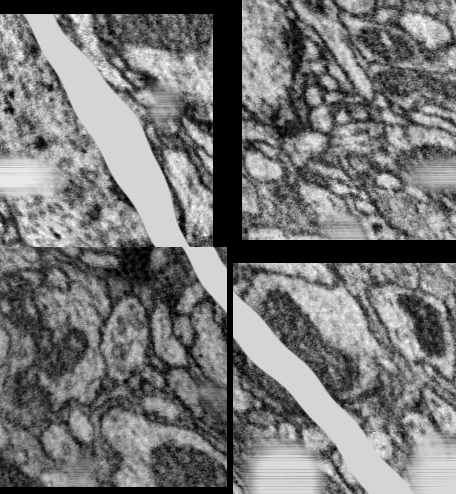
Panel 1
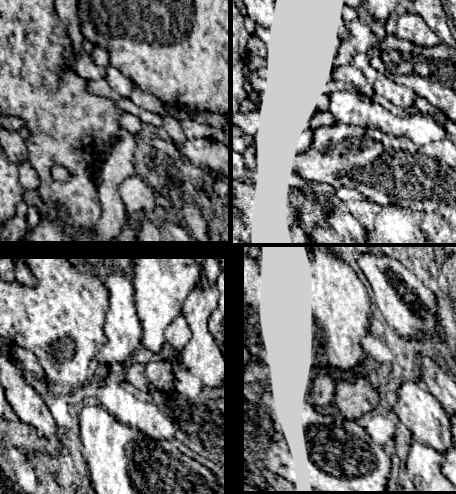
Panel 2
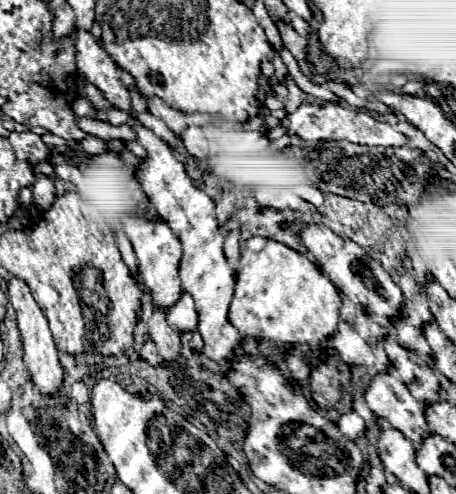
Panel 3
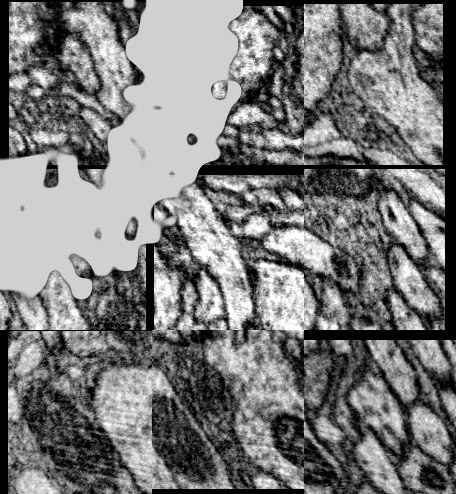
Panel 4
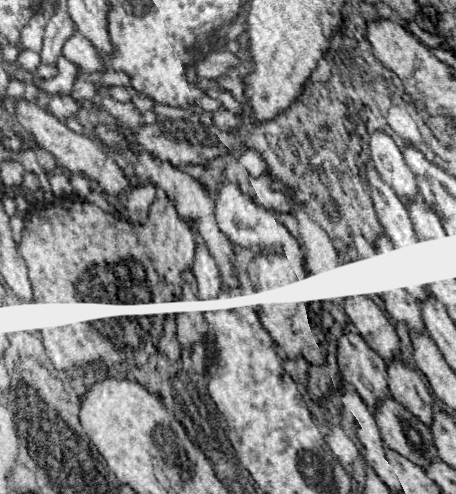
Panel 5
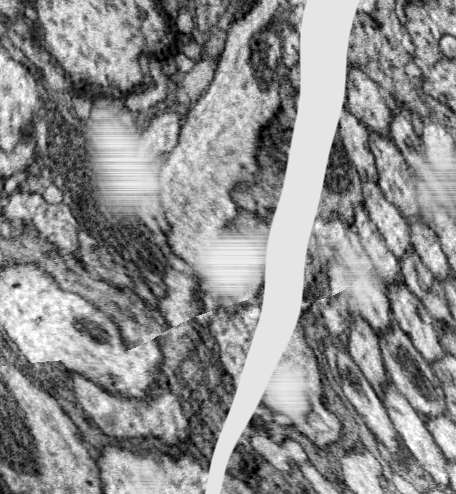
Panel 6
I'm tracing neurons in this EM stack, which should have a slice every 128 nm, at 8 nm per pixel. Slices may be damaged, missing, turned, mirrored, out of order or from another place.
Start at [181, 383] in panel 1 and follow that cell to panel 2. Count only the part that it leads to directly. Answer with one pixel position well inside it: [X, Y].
[158, 372]

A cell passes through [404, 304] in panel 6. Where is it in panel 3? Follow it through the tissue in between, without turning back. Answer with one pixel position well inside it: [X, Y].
[443, 418]

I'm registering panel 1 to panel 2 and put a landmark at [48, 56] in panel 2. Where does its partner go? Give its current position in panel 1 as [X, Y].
[38, 83]

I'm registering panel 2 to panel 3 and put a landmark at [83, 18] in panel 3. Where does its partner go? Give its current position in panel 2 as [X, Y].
[64, 1]

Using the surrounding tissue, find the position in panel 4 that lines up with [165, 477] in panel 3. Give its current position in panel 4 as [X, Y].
[169, 476]

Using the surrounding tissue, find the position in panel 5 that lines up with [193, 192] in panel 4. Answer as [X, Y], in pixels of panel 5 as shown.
[194, 174]

